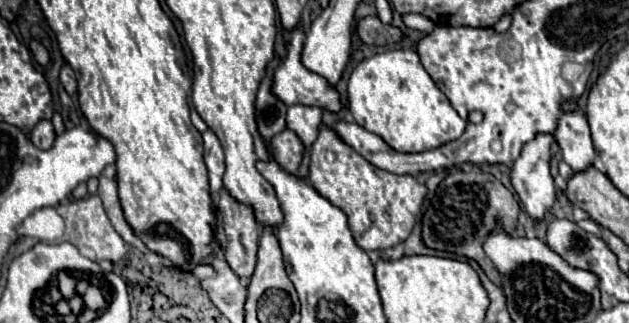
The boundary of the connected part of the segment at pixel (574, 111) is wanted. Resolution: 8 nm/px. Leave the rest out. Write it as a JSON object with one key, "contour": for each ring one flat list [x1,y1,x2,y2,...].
{"contour":[[577,103,565,105,565,113,555,129,555,139,563,151,565,163,575,171,587,171,595,163,595,149,591,143,591,131,585,115,577,109]]}

